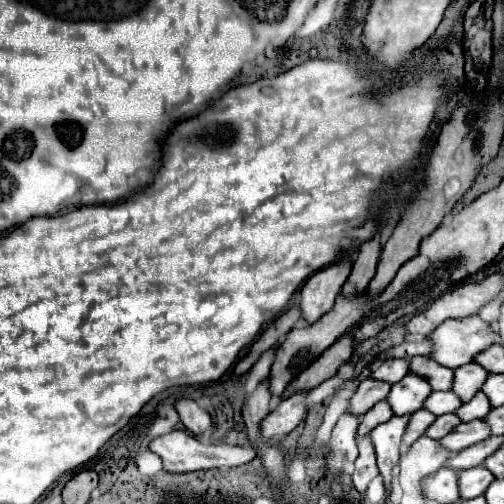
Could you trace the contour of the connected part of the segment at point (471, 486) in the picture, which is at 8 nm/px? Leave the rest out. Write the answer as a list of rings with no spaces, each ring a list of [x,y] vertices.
[[[484,466],[478,468],[470,468],[470,470],[462,470],[458,474],[458,490],[460,490],[460,498],[462,500],[470,500],[476,498],[480,494],[486,492],[488,484],[494,480],[494,476],[490,472],[486,472]]]

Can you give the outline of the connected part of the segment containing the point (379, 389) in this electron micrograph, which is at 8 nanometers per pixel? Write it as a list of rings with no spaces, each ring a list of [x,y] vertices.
[[[368,378],[368,380],[360,382],[358,390],[354,392],[354,396],[352,396],[350,402],[348,402],[348,410],[346,410],[346,412],[354,414],[354,416],[362,416],[362,414],[368,412],[376,402],[384,400],[384,398],[388,396],[388,392],[390,392],[390,384]]]

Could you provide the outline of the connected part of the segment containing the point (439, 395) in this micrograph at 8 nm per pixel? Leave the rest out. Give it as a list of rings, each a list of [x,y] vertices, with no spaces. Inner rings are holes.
[[[432,392],[426,400],[424,400],[424,410],[432,412],[434,416],[442,416],[442,414],[450,414],[456,412],[456,408],[462,402],[458,400],[458,396],[454,396],[454,392]]]

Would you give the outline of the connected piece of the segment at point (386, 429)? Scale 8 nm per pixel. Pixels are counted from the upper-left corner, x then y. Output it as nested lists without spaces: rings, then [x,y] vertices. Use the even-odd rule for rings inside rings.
[[[392,416],[388,422],[380,424],[368,434],[372,438],[378,470],[386,486],[390,484],[390,470],[398,464],[398,458],[400,458],[400,440],[408,424],[408,418],[410,416]]]

